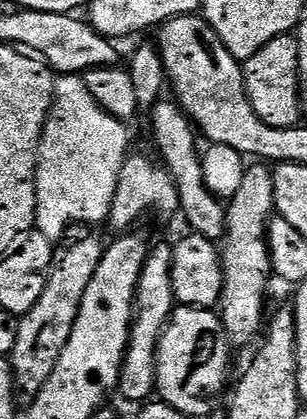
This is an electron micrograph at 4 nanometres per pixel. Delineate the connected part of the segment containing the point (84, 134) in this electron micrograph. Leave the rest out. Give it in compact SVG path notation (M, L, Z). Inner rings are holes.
M65 74L54 82L54 105L48 111L44 133L40 135L36 168L36 226L45 232L60 230L67 222L94 222L112 209L120 167L124 164L128 146L128 130L123 121L112 118L96 105L83 77Z

